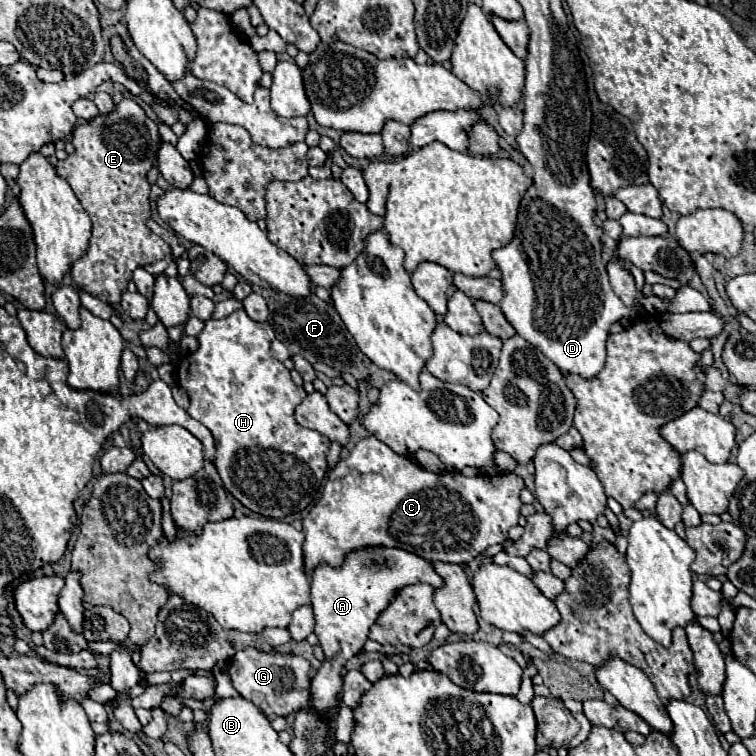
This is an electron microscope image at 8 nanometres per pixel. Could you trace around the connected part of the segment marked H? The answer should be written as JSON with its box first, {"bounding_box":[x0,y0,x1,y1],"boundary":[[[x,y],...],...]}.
{"bounding_box":[177,310,329,518],"boundary":[[[237,310],[221,320],[207,320],[203,332],[197,336],[199,348],[191,356],[183,358],[177,366],[177,384],[189,392],[189,414],[205,424],[217,446],[215,468],[225,484],[225,488],[251,512],[257,512],[267,518],[285,518],[289,514],[305,510],[325,474],[327,474],[327,450],[329,438],[303,428],[295,420],[295,406],[303,402],[307,392],[293,384],[289,370],[271,356],[269,346],[275,338],[275,332],[269,324],[259,324],[251,320],[243,310]]]}

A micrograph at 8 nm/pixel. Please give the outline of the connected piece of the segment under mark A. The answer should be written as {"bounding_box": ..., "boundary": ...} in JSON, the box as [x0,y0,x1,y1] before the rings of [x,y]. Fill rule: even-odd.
{"bounding_box":[311,546,443,714],"boundary":[[[367,546],[367,548],[359,548],[359,550],[349,552],[349,554],[345,556],[343,564],[337,566],[337,568],[333,568],[333,566],[329,566],[329,564],[319,564],[319,566],[313,570],[313,574],[311,574],[311,608],[313,608],[313,616],[315,616],[315,634],[317,634],[317,638],[319,638],[319,644],[321,644],[323,652],[325,652],[325,662],[323,662],[323,666],[319,668],[319,672],[315,674],[315,678],[311,680],[313,706],[319,706],[319,710],[335,710],[335,714],[337,714],[337,706],[339,706],[339,690],[343,688],[341,666],[343,666],[349,658],[355,656],[355,650],[363,650],[363,644],[365,644],[367,638],[369,638],[369,630],[371,630],[371,626],[375,624],[375,620],[379,618],[379,614],[391,604],[391,600],[397,596],[397,592],[399,592],[401,588],[409,586],[409,584],[419,584],[419,582],[421,582],[421,584],[429,584],[429,586],[433,586],[433,588],[443,588],[443,578],[435,572],[433,562],[429,562],[429,560],[417,556],[417,554],[411,554],[411,552],[407,552],[407,550],[401,550],[401,548],[387,548],[387,546]]]}

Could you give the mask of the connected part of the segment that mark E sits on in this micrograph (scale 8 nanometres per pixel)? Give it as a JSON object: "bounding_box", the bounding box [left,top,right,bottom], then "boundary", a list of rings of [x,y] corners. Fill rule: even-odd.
{"bounding_box":[57,96,171,306],"boundary":[[[125,96],[115,106],[113,112],[99,114],[85,124],[77,124],[73,128],[75,152],[69,154],[65,160],[57,162],[57,176],[69,182],[77,200],[89,212],[93,222],[91,248],[83,258],[79,258],[73,264],[70,270],[71,278],[77,282],[81,290],[111,306],[121,302],[121,294],[127,290],[127,284],[131,282],[135,268],[159,262],[161,258],[171,254],[171,248],[157,234],[153,234],[145,224],[151,218],[151,202],[149,202],[151,186],[147,182],[147,172],[155,166],[155,158],[161,142],[163,140],[159,134],[159,126],[151,118],[147,118],[143,108],[133,98]]]}

